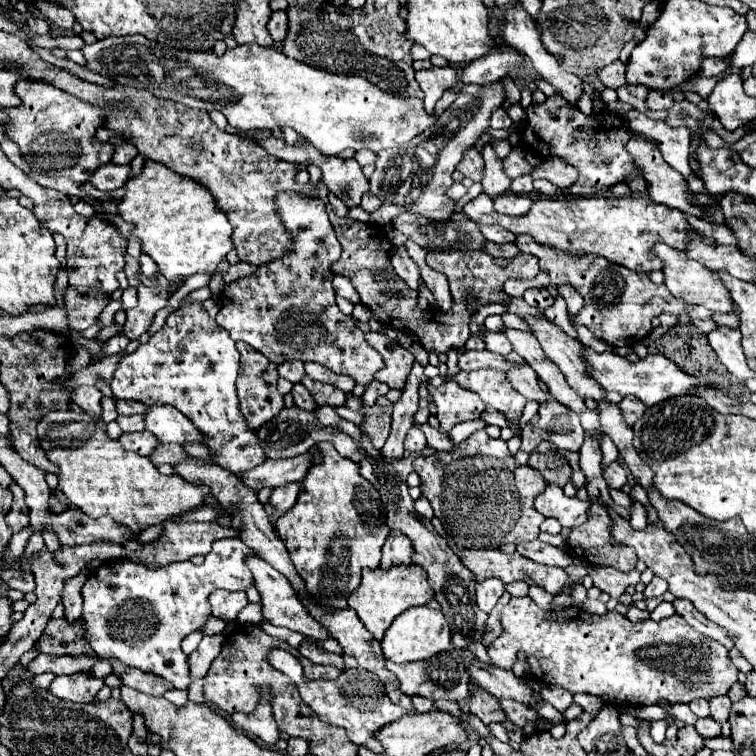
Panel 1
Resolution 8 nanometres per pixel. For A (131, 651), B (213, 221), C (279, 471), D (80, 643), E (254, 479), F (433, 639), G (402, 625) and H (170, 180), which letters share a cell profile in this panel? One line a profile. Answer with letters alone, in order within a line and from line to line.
A
B H
C E
D
F G

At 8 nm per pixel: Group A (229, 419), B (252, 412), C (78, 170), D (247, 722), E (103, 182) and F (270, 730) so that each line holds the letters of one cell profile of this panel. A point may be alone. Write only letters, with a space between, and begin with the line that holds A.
A
B
C
D F
E

